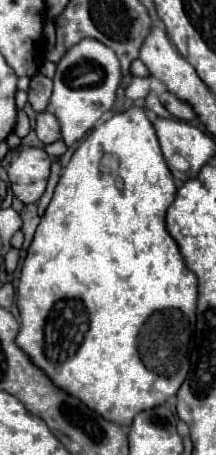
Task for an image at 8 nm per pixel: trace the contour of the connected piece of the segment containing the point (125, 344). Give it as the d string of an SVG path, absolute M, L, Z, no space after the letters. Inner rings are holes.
M131 106L125 112L117 112L107 122L93 128L93 132L73 152L69 164L61 172L55 194L37 226L37 232L33 236L33 242L27 250L27 258L21 268L19 286L16 290L16 305L21 314L21 330L17 334L19 348L23 348L31 356L33 364L37 364L57 386L67 390L71 396L77 396L91 410L99 412L103 418L115 424L129 426L135 414L139 414L141 410L165 404L169 396L177 394L189 370L189 340L191 340L191 330L195 328L197 276L185 266L181 250L165 226L165 214L171 202L175 200L175 194L177 194L175 178L165 164L155 128L147 118L145 108Z

